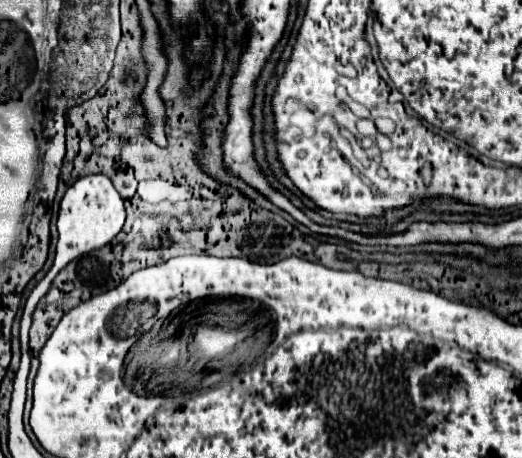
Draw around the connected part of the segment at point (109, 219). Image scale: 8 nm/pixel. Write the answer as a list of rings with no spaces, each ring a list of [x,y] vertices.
[[[86,175],[80,177],[74,185],[70,185],[60,201],[60,211],[58,211],[58,245],[56,245],[56,257],[54,257],[54,265],[50,267],[50,271],[44,275],[42,281],[36,283],[36,287],[32,289],[30,297],[28,297],[28,329],[32,325],[32,313],[34,307],[38,305],[38,301],[46,295],[52,279],[58,275],[60,269],[64,269],[72,259],[82,257],[94,249],[100,249],[104,245],[108,245],[120,231],[126,219],[126,209],[124,209],[124,201],[120,197],[120,193],[114,189],[112,181],[102,175]]]

